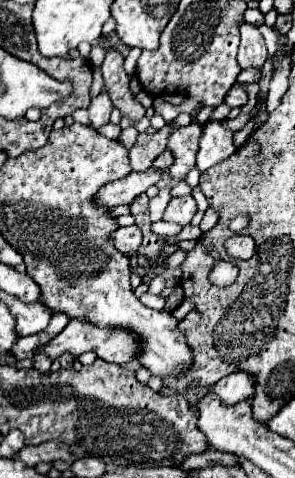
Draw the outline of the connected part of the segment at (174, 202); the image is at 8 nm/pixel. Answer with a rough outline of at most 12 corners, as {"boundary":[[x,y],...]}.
{"boundary":[[172,198],[164,222],[186,226],[196,214],[194,198]]}

